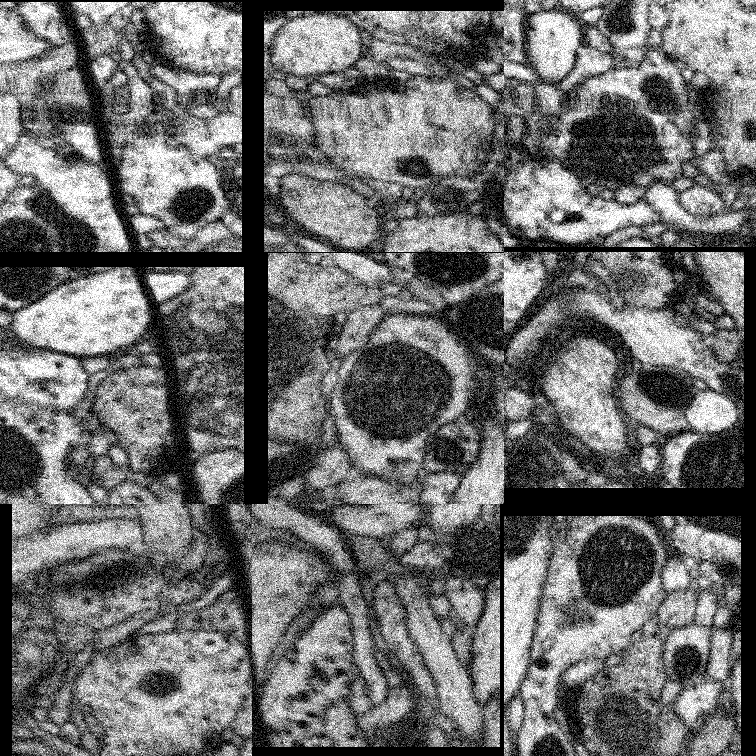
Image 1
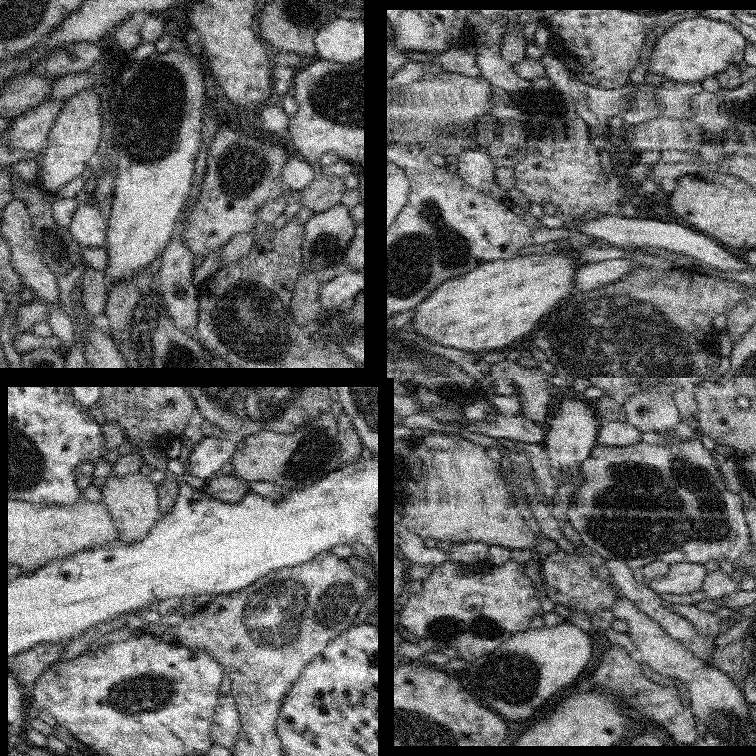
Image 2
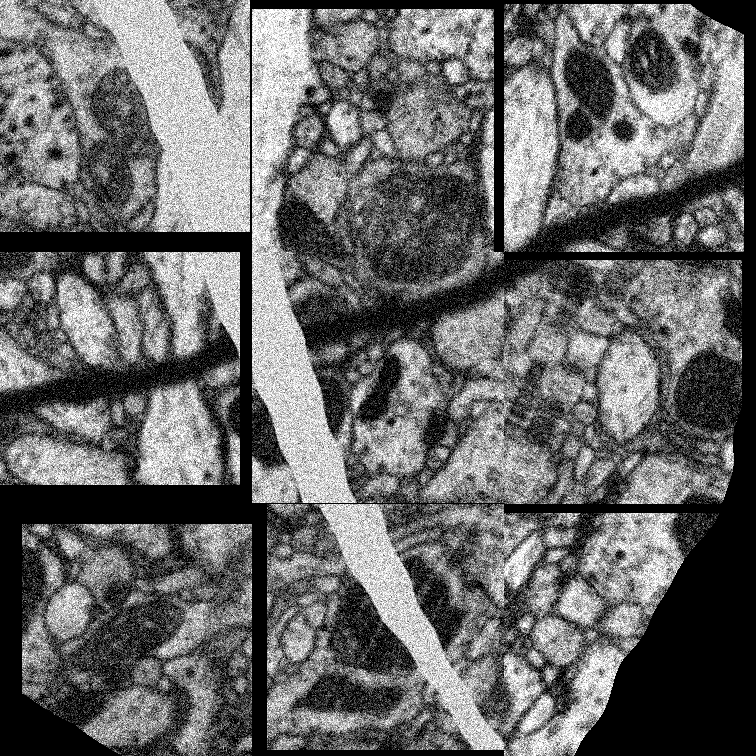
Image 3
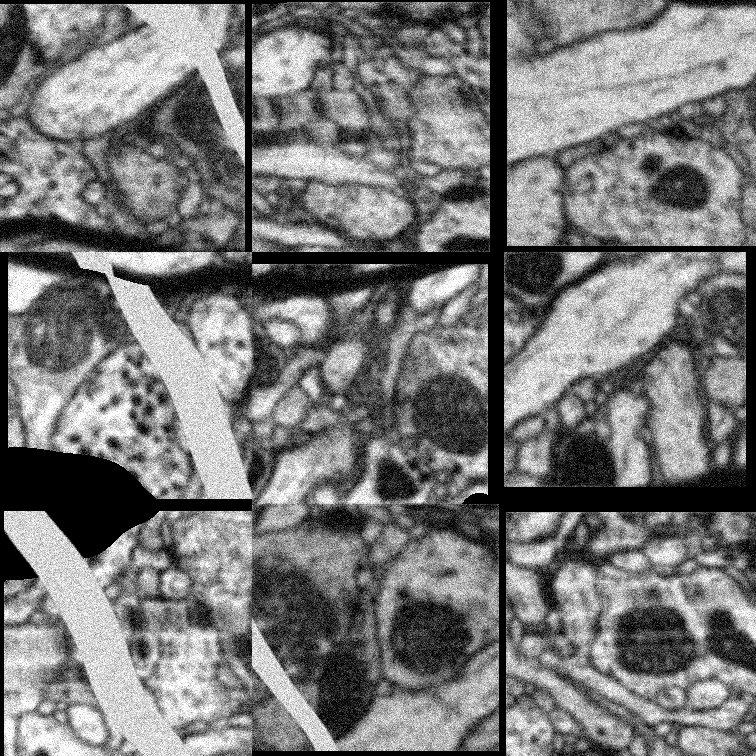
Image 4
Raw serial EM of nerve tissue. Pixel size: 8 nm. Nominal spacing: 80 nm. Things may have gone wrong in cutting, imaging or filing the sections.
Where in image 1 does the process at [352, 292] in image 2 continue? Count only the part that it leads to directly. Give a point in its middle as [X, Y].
[692, 704]

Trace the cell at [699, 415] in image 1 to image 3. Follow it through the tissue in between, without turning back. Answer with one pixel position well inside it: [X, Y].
[68, 612]

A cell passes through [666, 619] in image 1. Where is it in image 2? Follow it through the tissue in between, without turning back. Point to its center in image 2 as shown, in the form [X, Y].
[327, 192]

